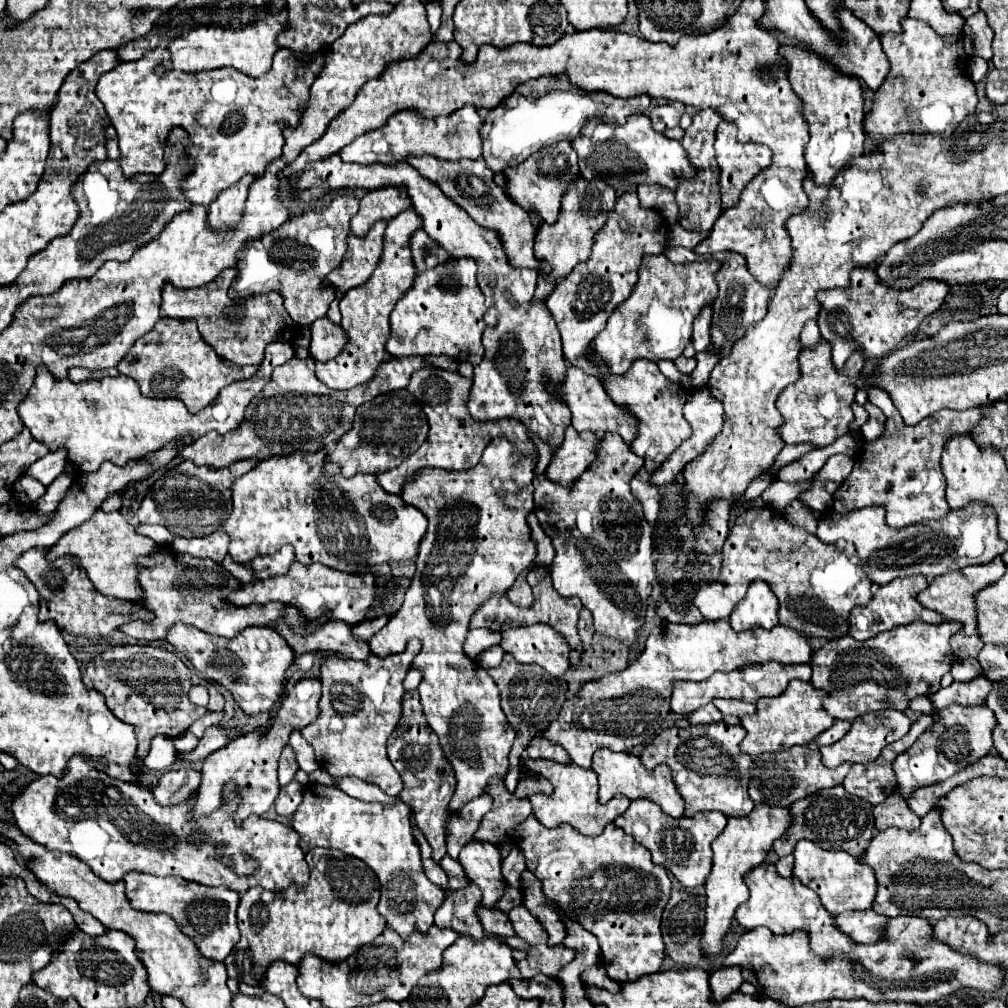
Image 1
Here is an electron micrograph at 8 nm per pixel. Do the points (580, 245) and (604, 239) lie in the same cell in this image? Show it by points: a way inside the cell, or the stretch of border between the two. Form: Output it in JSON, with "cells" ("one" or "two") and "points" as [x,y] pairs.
{"cells":"two","points":[[559,279],[569,275],[574,270],[574,267],[588,260],[595,232],[606,223],[608,215],[614,209],[616,202]]}

